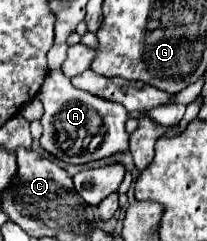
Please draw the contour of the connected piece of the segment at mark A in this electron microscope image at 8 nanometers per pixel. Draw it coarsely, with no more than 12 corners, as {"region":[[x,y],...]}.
{"region":[[57,72],[37,98],[41,146],[69,164],[129,150],[127,110]]}

